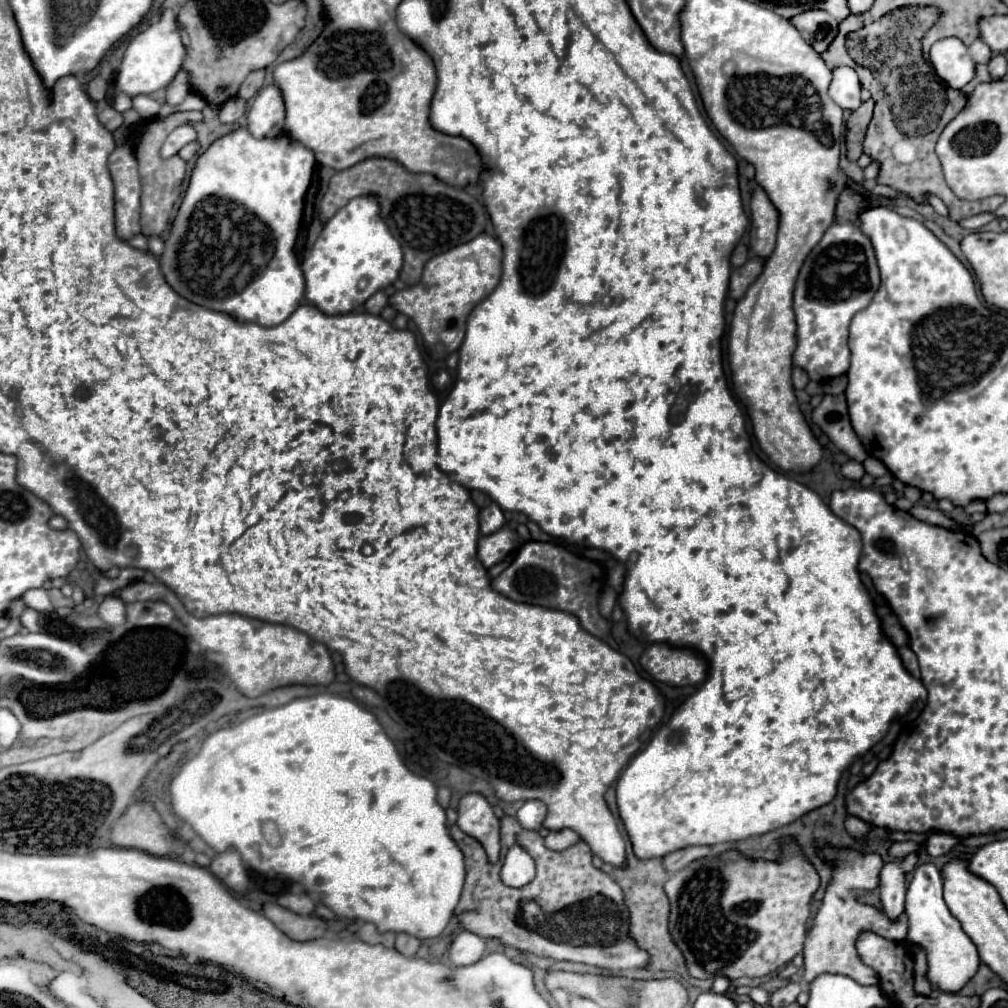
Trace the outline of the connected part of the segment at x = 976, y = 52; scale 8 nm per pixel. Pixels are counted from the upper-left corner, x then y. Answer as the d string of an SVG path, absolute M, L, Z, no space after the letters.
M976 39L968 47L968 53L970 53L970 57L972 57L974 63L988 63L992 59L992 49L982 39Z

